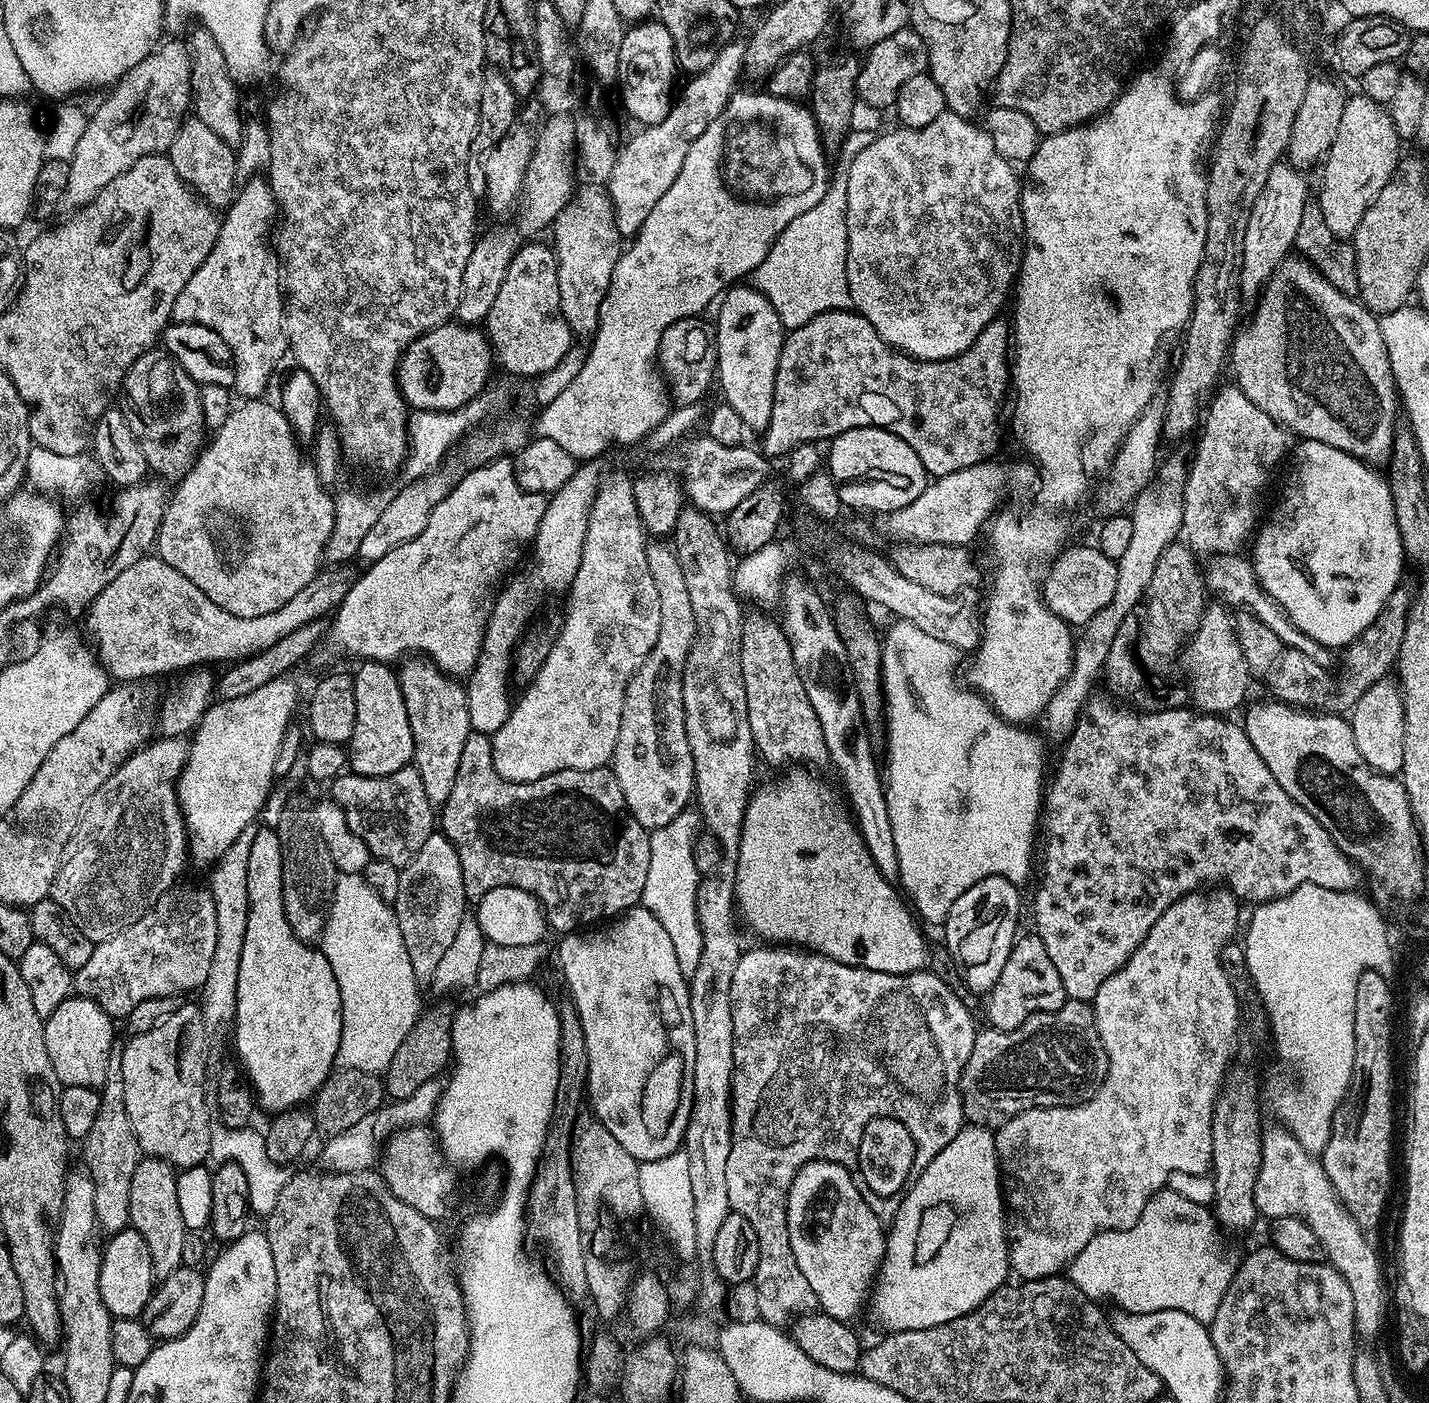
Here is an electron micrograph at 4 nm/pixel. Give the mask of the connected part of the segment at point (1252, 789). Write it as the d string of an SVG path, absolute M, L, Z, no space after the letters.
M1089 695L1088 701L1084 704L1084 709L1080 711L1078 722L1074 726L1074 730L1068 735L1067 740L1063 741L1060 752L1060 761L1056 764L1056 773L1051 773L1050 779L1046 784L1046 791L1042 796L1042 826L1044 822L1044 873L1040 876L1040 889L1036 892L1036 901L1032 904L1032 916L1036 919L1035 935L1042 938L1042 946L1046 946L1046 954L1050 954L1050 962L1054 962L1054 966L1058 969L1058 976L1062 978L1062 986L1064 987L1065 997L1069 1000L1086 1000L1095 1001L1096 992L1100 988L1102 982L1106 982L1106 978L1110 978L1118 969L1124 966L1124 963L1130 958L1130 954L1136 949L1146 938L1146 934L1150 930L1150 926L1154 926L1154 922L1160 917L1166 909L1171 906L1175 900L1180 900L1187 896L1189 892L1195 892L1207 880L1225 880L1227 891L1236 897L1237 901L1245 902L1249 900L1252 906L1259 906L1268 903L1269 900L1276 899L1277 896L1287 896L1293 892L1299 884L1318 884L1323 888L1337 888L1340 892L1346 892L1357 887L1356 883L1362 880L1362 873L1346 854L1342 854L1342 850L1338 850L1338 846L1334 842L1334 838L1330 838L1330 834L1318 822L1318 818L1314 818L1314 814L1310 814L1301 806L1294 798L1290 798L1290 794L1286 794L1286 790L1282 790L1282 786L1278 784L1274 778L1274 774L1270 772L1270 766L1266 766L1266 762L1258 754L1258 750L1254 748L1250 742L1250 738L1244 733L1243 727L1239 723L1231 724L1231 719L1221 718L1216 714L1197 714L1195 711L1185 708L1167 708L1162 712L1131 712L1128 706L1121 706L1111 695L1104 696Z

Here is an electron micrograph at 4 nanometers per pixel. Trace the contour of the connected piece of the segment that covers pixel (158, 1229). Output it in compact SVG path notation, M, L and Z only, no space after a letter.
M156 1156L141 1159L133 1172L128 1195L128 1224L146 1242L152 1259L152 1278L159 1282L181 1267L182 1242L186 1242L188 1230L184 1227L181 1209L178 1206L176 1177L177 1169Z

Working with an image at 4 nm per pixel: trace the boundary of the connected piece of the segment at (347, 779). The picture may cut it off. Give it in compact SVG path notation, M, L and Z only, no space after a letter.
M409 766L394 770L394 774L364 778L359 781L360 789L353 796L351 779L351 775L345 774L339 780L331 781L331 799L344 806L352 800L353 806L368 819L372 829L366 832L366 843L373 857L381 856L396 870L406 867L434 830L434 806L428 801L426 786L422 786L422 774L418 774L414 766Z

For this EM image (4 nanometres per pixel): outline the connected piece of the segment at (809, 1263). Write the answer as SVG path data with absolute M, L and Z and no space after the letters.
M811 1160L796 1172L788 1187L788 1199L784 1201L790 1250L794 1250L794 1262L798 1262L798 1270L802 1270L810 1290L814 1290L814 1298L824 1315L845 1322L851 1321L851 1316L860 1304L860 1295L869 1291L870 1281L884 1259L885 1225L874 1214L874 1210L870 1210L860 1189L855 1175L841 1164L829 1160Z

